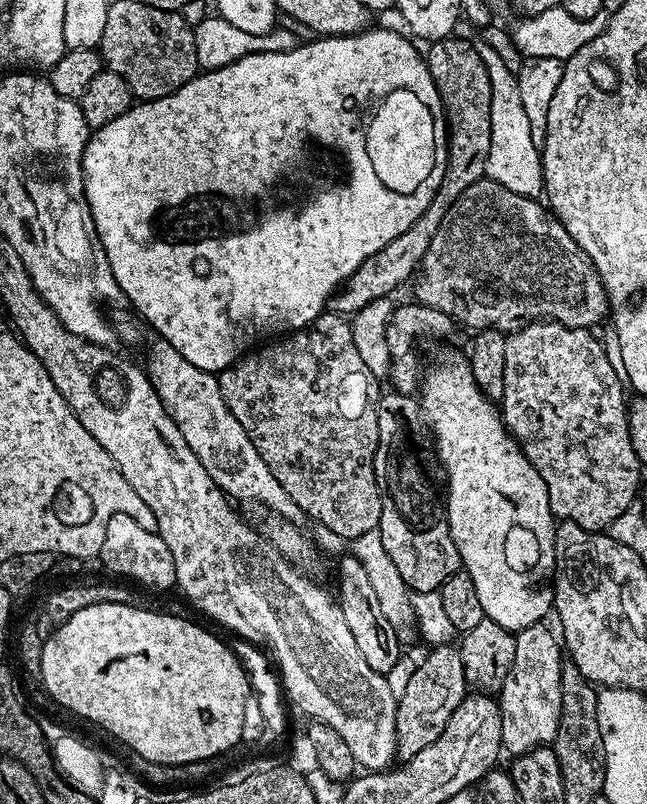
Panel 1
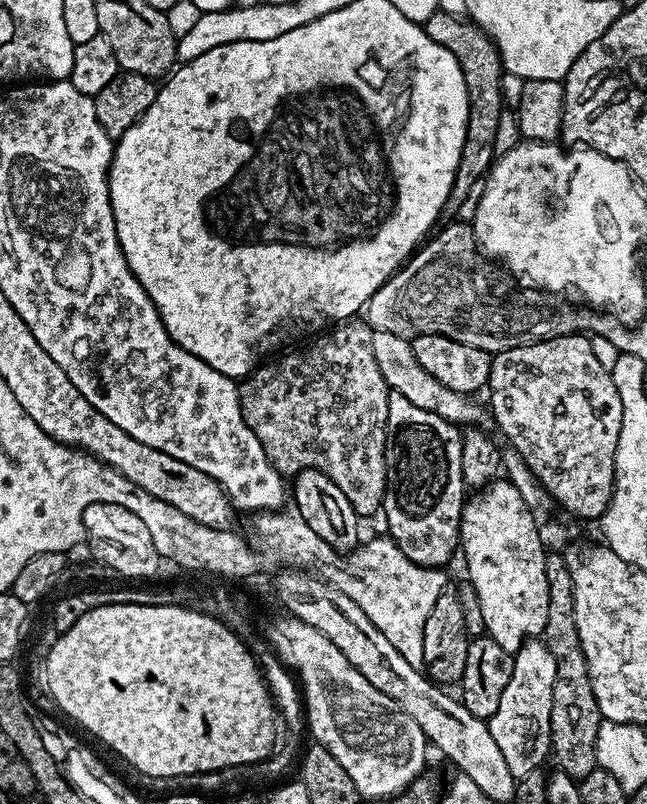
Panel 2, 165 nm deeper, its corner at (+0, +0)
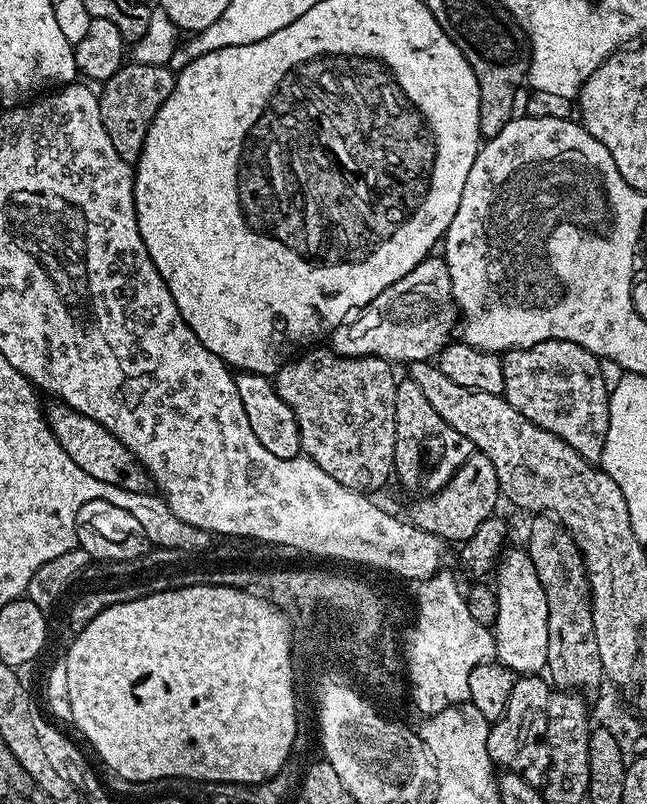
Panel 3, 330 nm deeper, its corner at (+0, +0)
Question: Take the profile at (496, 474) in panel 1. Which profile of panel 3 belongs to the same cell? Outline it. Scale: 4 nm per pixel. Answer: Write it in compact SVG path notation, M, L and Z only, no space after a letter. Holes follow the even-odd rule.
M523 547L512 548L501 555L495 569L494 587L498 598L498 618L494 625L496 642L495 659L506 665L514 674L535 676L543 673L548 667L546 658L546 642L548 641L548 611L546 610L546 594L542 594L542 582L538 582L538 574L534 570L534 562L530 562L527 551Z

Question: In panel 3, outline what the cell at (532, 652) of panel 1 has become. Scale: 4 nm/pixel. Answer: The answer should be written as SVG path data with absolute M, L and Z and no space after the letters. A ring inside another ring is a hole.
M543 675L520 676L514 682L514 690L510 690L510 702L506 702L506 710L488 730L488 756L493 765L497 769L518 774L526 782L537 786L543 785L550 762L546 742L549 695L550 684Z

